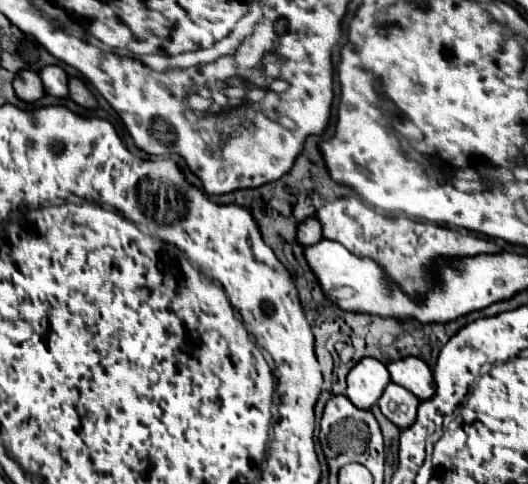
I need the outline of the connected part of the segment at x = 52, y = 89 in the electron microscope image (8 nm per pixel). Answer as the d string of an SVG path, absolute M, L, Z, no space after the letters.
M47 65L41 69L45 91L55 97L67 97L67 73L59 65Z

